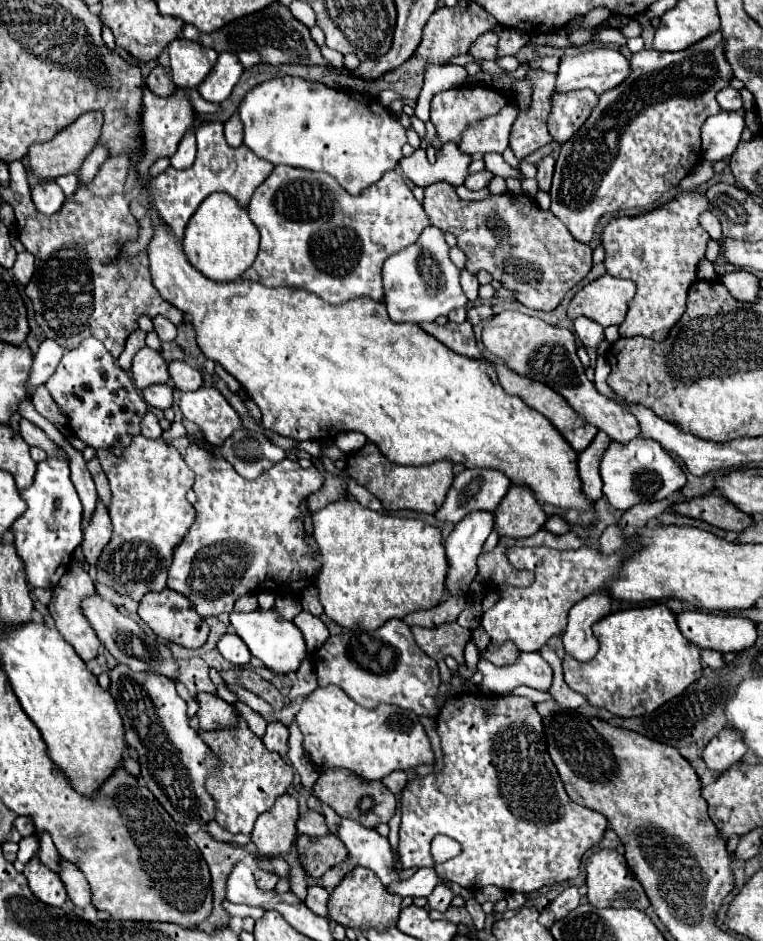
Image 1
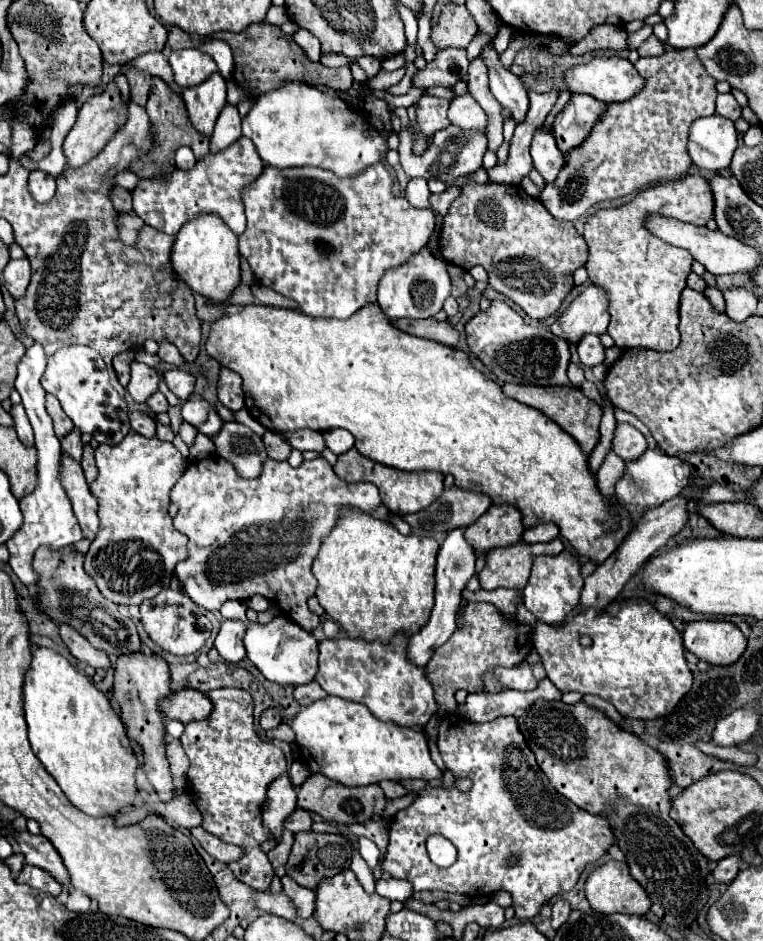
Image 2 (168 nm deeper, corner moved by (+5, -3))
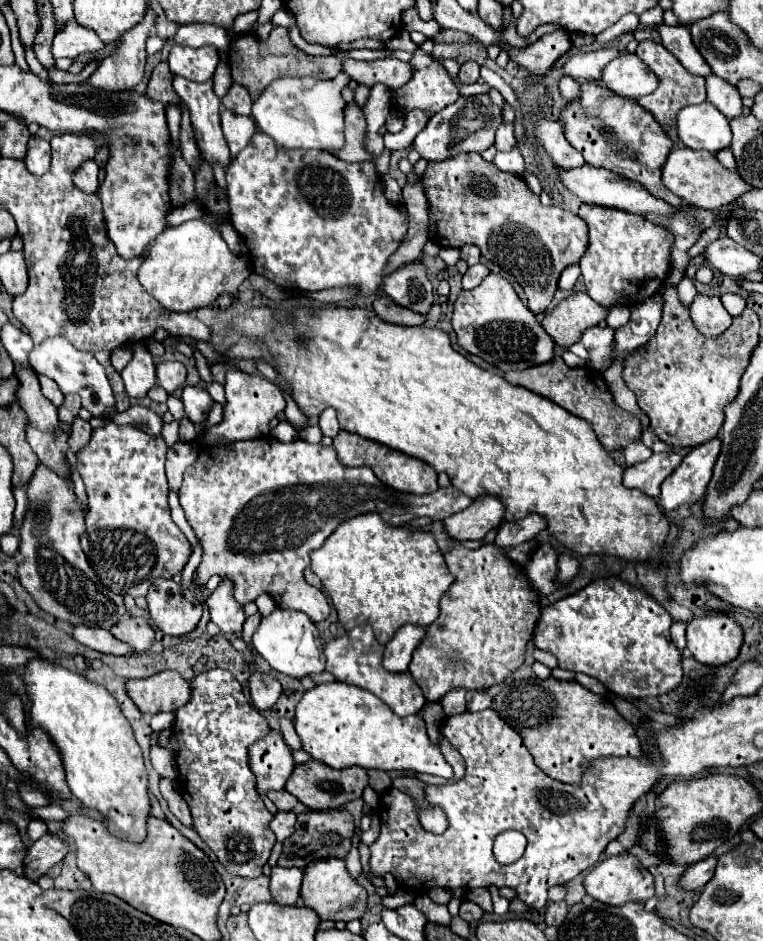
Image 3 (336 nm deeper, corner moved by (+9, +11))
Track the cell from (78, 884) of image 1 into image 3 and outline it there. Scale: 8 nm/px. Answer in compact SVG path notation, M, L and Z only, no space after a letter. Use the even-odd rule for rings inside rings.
M32 820L30 824L28 824L28 836L32 838L32 840L38 840L40 836L44 836L48 832L48 828L46 828L46 824L42 822L42 820Z

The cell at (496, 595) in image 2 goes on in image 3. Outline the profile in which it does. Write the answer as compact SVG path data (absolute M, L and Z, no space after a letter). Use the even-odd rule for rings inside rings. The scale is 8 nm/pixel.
M368 512L352 520L342 522L322 544L322 548L312 552L312 572L322 580L324 588L330 594L330 600L338 612L338 620L344 630L370 624L376 640L386 644L400 626L420 624L430 626L440 614L440 598L454 584L450 570L444 562L444 556L430 532L408 530L404 526L388 526L378 514Z

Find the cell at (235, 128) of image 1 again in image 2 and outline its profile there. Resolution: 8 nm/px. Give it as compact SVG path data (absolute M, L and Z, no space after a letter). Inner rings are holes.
M226 104L224 110L220 112L218 122L216 122L216 126L214 126L214 132L212 132L210 152L220 152L220 150L224 150L226 146L230 146L232 142L236 142L236 140L242 136L240 120L242 120L242 118L240 118L240 114L238 114L238 108Z

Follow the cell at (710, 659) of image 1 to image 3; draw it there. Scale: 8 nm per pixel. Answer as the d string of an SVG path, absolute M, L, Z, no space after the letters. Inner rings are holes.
M674 622L670 628L672 634L672 642L676 644L678 650L686 648L686 622Z

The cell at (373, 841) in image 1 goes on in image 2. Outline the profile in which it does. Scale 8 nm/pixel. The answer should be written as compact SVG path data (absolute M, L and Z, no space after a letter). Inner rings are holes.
M358 836L358 850L360 850L360 856L366 860L366 864L370 866L370 870L374 870L378 864L380 864L380 850L376 848L376 844L364 836Z

